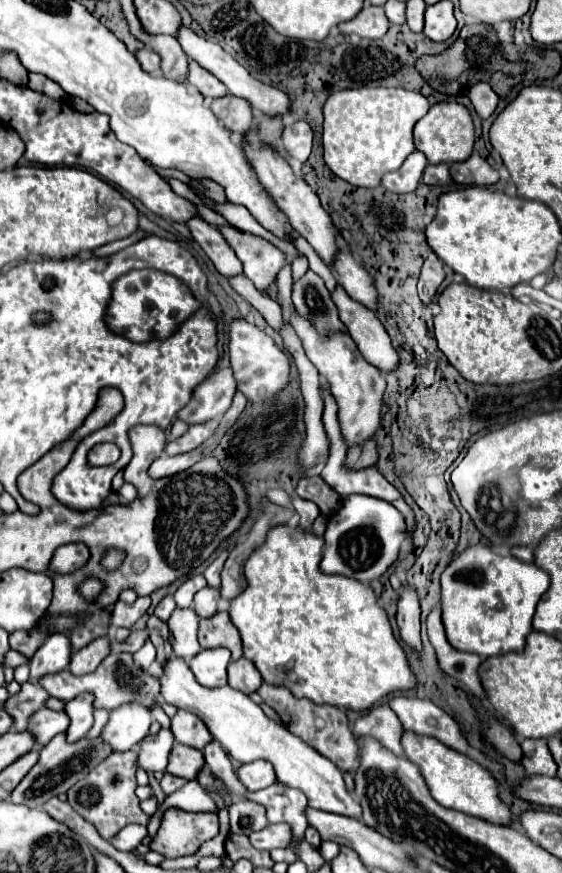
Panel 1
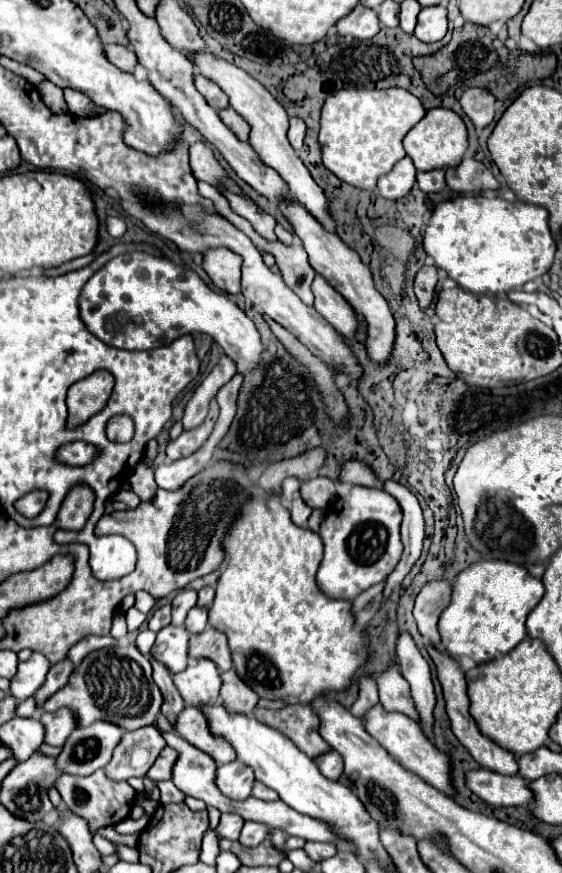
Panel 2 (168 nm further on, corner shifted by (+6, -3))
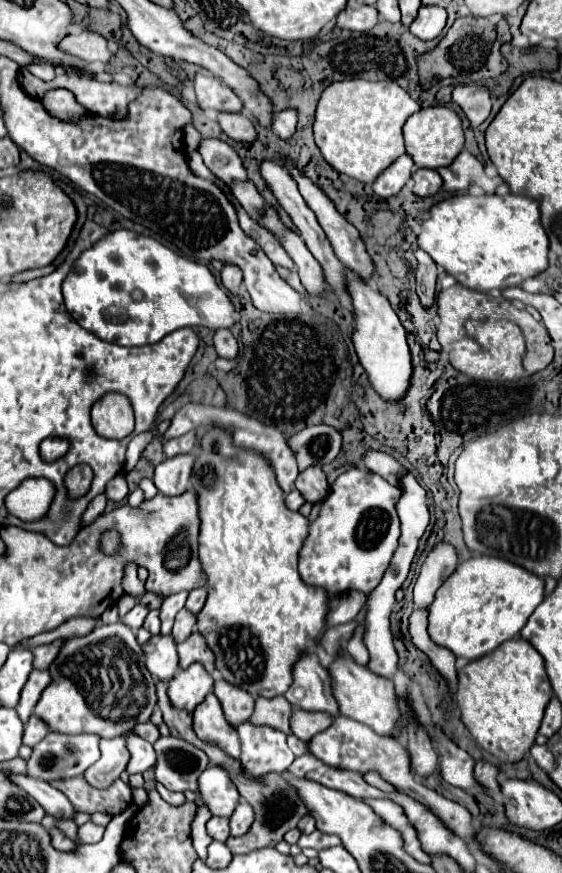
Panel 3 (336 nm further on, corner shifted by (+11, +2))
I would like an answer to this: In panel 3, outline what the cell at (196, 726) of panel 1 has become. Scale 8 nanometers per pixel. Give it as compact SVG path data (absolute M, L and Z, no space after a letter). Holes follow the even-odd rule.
M214 693L198 705L194 711L194 731L202 741L216 743L220 749L226 749L226 753L234 759L238 759L240 753L240 741L236 729L224 719L220 701L216 699Z

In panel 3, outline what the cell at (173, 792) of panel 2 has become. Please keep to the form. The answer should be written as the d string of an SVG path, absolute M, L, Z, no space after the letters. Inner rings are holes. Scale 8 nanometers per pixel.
M156 785L156 791L160 793L160 797L170 803L170 805L182 805L186 799L184 799L184 793L174 793L174 791L168 791L166 787L162 785Z

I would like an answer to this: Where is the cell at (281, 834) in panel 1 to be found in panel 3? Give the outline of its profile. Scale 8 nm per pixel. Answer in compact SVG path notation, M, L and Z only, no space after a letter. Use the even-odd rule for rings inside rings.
M240 801L234 809L234 813L230 815L230 833L234 837L244 835L250 829L250 823L254 821L254 811L250 809L250 805L246 805L244 801Z

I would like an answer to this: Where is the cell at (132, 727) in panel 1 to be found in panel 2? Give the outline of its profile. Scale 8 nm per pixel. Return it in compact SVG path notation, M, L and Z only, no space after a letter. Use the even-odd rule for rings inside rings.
M103 720L85 728L75 728L65 742L63 752L57 756L57 768L77 776L87 776L105 768L123 734L125 730L121 730L121 726Z

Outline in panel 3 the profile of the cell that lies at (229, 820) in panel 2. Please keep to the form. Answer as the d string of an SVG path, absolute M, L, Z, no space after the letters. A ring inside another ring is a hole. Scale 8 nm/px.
M212 817L206 825L208 835L216 841L226 841L230 837L230 827L228 827L228 817Z

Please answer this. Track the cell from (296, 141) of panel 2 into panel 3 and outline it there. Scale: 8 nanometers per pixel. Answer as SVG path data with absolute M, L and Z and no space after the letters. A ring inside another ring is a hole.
M286 109L286 111L274 113L272 131L274 131L280 139L292 137L294 131L296 131L296 111L294 111L294 109Z

